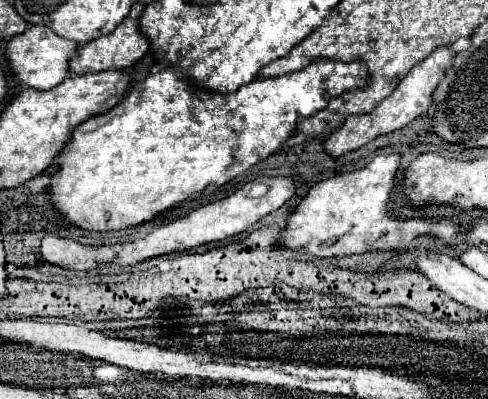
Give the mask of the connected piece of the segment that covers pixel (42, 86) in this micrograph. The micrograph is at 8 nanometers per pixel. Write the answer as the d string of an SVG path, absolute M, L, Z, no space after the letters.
M30 26L24 34L14 36L6 46L8 66L16 78L16 82L26 84L34 90L50 90L58 86L68 76L68 60L78 50L78 44L66 38L60 38L48 26Z

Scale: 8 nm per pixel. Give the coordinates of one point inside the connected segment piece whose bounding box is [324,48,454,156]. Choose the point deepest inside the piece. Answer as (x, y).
(411, 98)

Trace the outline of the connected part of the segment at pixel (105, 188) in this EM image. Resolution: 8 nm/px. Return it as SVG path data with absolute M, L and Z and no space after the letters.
M316 60L300 72L254 80L232 94L216 94L186 84L186 80L178 78L170 66L162 68L134 84L110 112L92 116L72 130L70 140L54 158L58 170L48 186L50 202L72 228L110 232L140 226L192 194L202 192L206 186L222 186L256 162L268 158L290 138L298 116L312 116L318 110L324 110L328 102L342 92L362 88L366 78L368 72L364 62L342 64L336 60Z

